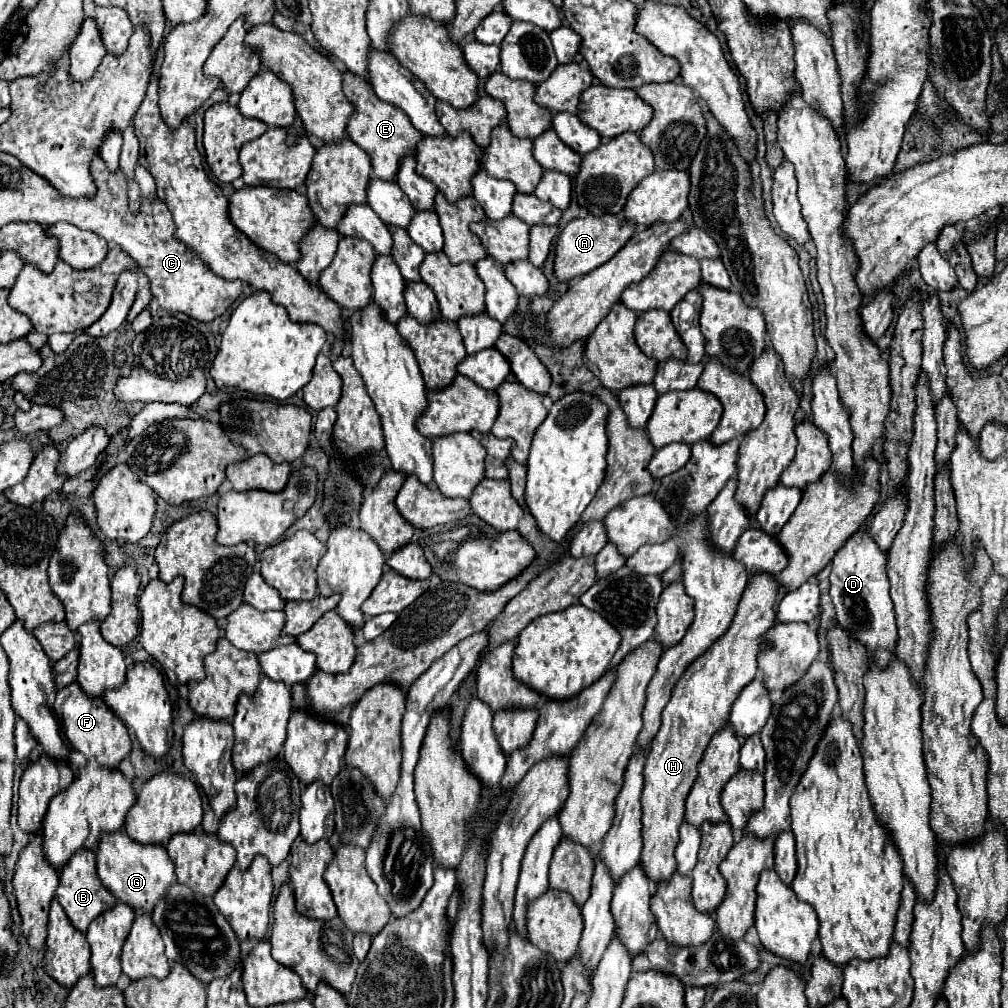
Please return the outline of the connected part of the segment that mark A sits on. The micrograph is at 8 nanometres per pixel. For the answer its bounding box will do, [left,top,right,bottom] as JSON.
[553,215,635,283]

